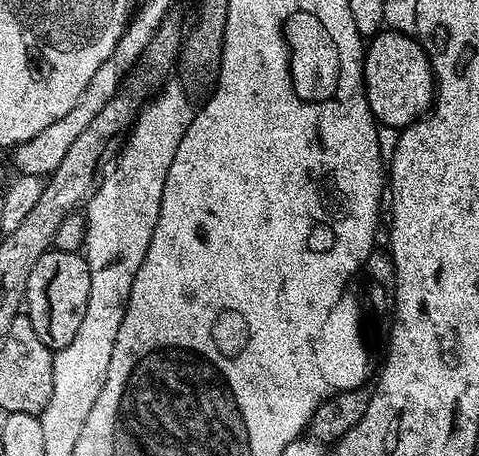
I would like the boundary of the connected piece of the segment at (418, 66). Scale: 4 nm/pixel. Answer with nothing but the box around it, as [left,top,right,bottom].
[362,28,436,131]

